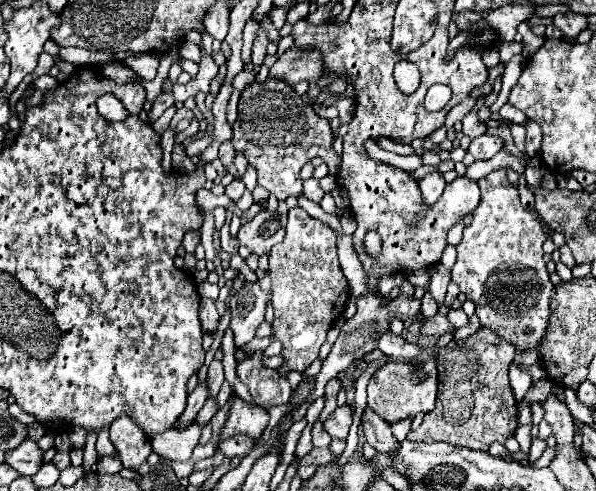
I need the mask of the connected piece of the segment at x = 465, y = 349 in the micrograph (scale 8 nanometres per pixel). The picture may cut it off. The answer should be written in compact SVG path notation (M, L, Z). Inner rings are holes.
M479 328L465 340L451 340L439 350L439 394L435 410L427 412L421 426L407 436L415 442L449 442L473 450L487 450L493 442L505 444L517 428L517 402L513 398L507 368L515 348L489 328Z

